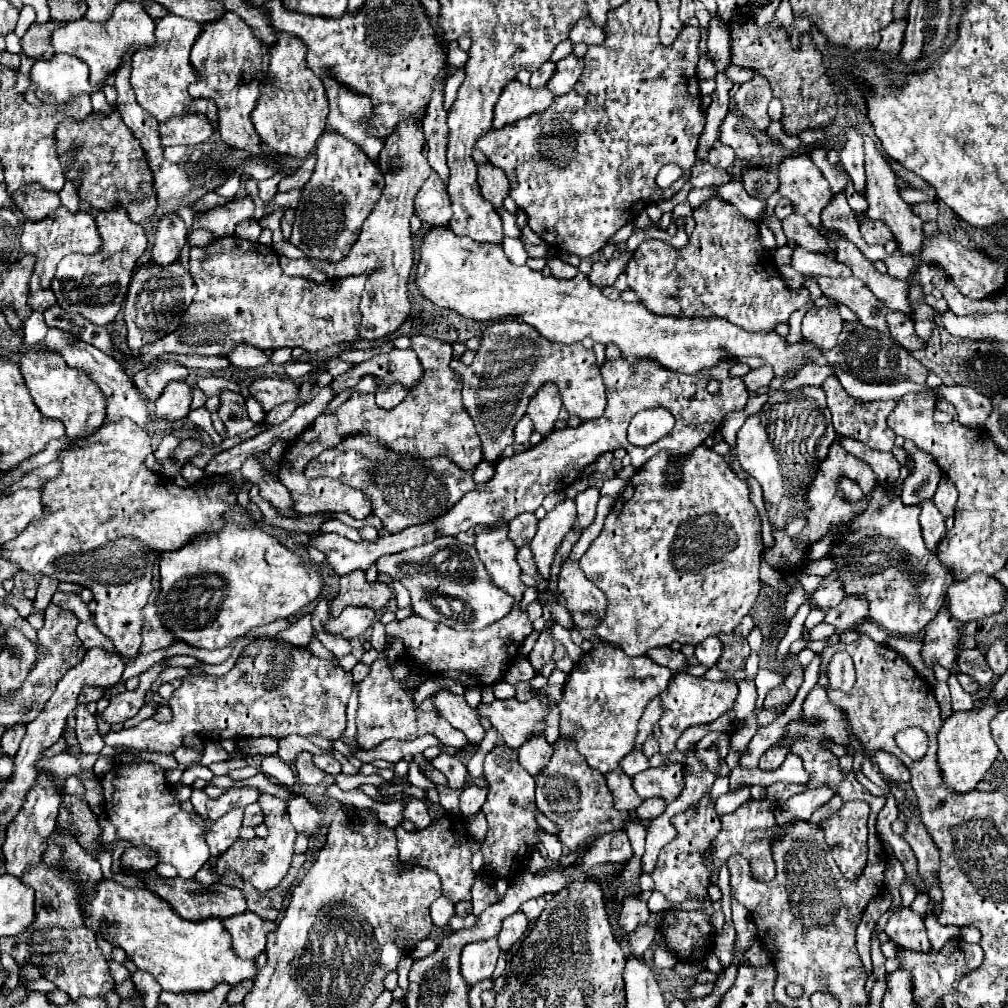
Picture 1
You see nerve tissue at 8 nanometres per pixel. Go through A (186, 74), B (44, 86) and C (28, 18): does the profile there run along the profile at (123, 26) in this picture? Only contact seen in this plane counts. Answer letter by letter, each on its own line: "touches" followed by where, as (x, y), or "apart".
A: touches (154, 39)
B: touches (84, 63)
C: apart

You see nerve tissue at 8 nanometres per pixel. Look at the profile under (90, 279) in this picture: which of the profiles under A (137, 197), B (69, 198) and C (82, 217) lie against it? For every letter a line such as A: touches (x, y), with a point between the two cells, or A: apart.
A: touches (125, 210)
B: apart
C: touches (80, 252)

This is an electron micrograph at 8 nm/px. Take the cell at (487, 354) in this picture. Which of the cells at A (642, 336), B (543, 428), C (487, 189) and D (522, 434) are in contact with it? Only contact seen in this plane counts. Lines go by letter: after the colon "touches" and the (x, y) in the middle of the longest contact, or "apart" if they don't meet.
A: touches (537, 331)
B: touches (540, 388)
C: apart
D: touches (514, 429)

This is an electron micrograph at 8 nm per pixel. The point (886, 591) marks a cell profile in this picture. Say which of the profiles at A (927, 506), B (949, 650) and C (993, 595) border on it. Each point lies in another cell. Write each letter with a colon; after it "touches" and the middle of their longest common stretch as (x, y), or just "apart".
A: touches (921, 532)
B: touches (933, 619)
C: touches (946, 592)

